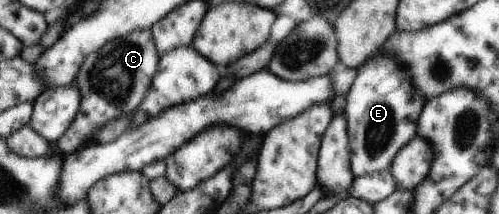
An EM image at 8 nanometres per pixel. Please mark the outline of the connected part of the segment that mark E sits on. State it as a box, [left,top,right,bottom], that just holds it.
[343,51,424,177]

